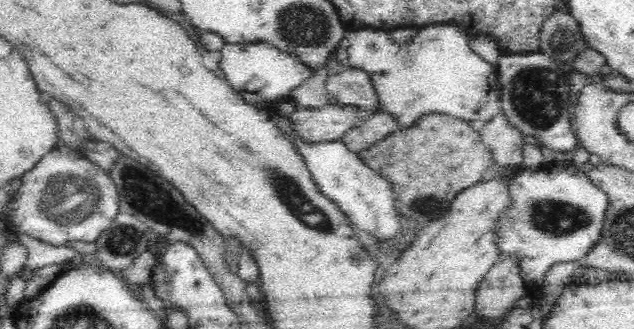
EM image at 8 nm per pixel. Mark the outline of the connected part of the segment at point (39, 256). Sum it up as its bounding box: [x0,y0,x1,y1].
[17,234,87,273]

